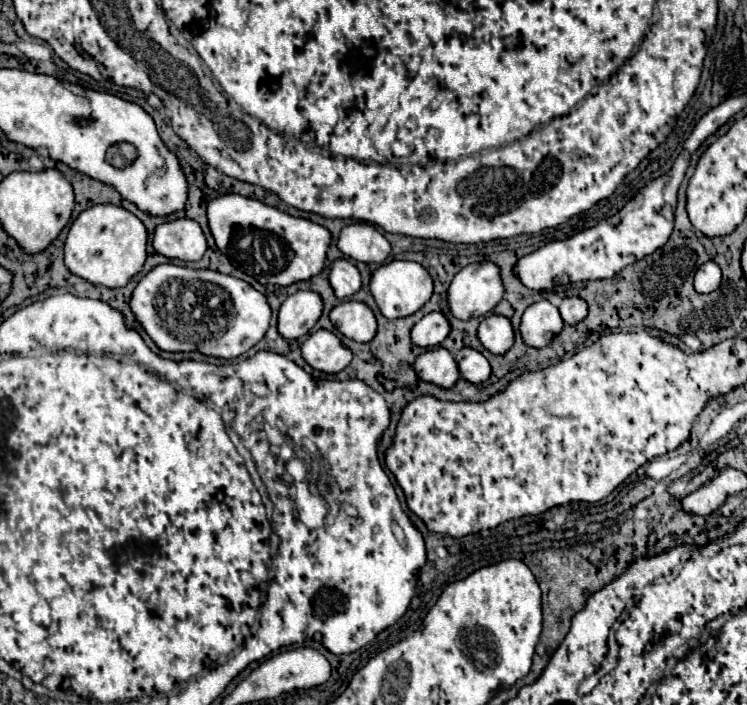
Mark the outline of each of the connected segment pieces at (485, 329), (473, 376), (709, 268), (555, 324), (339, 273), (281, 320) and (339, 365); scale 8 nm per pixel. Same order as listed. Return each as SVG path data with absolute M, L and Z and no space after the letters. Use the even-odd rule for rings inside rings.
M492 314L480 322L478 338L492 354L504 354L514 344L514 328L506 316Z
M462 348L456 354L456 362L460 368L460 376L472 384L484 382L490 376L488 360L474 348Z
M706 262L696 270L694 276L694 288L700 294L708 294L712 290L716 290L720 286L722 274L720 274L720 266L716 262Z
M540 300L524 310L520 334L528 346L542 348L562 330L562 326L564 322L558 308L552 306L548 300Z
M336 260L332 264L332 270L330 270L330 284L336 292L336 296L342 300L342 298L348 298L352 294L356 294L362 286L362 276L358 272L358 268L350 262L350 260Z
M298 290L290 294L278 312L278 332L284 338L300 338L318 322L322 310L324 302L320 294L312 290Z
M330 330L310 334L310 338L302 344L302 356L314 370L322 370L326 374L344 370L352 360L352 352Z

